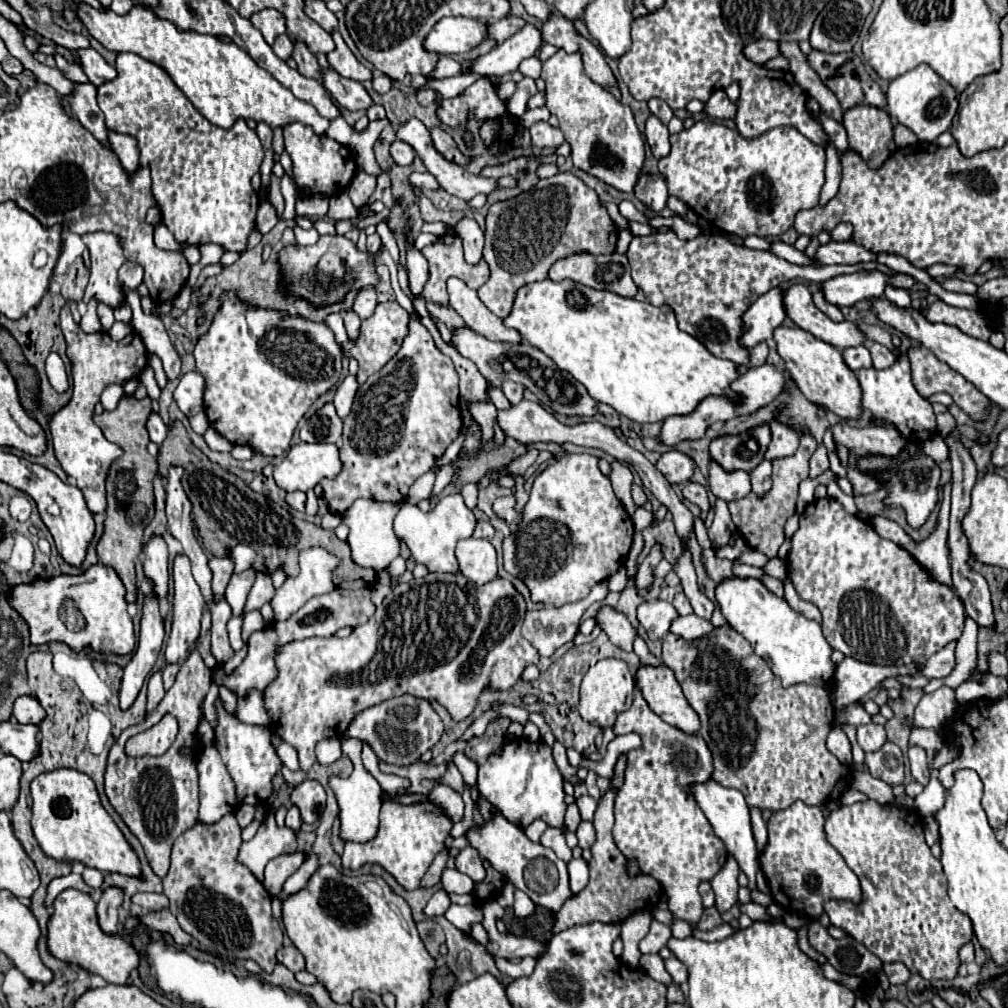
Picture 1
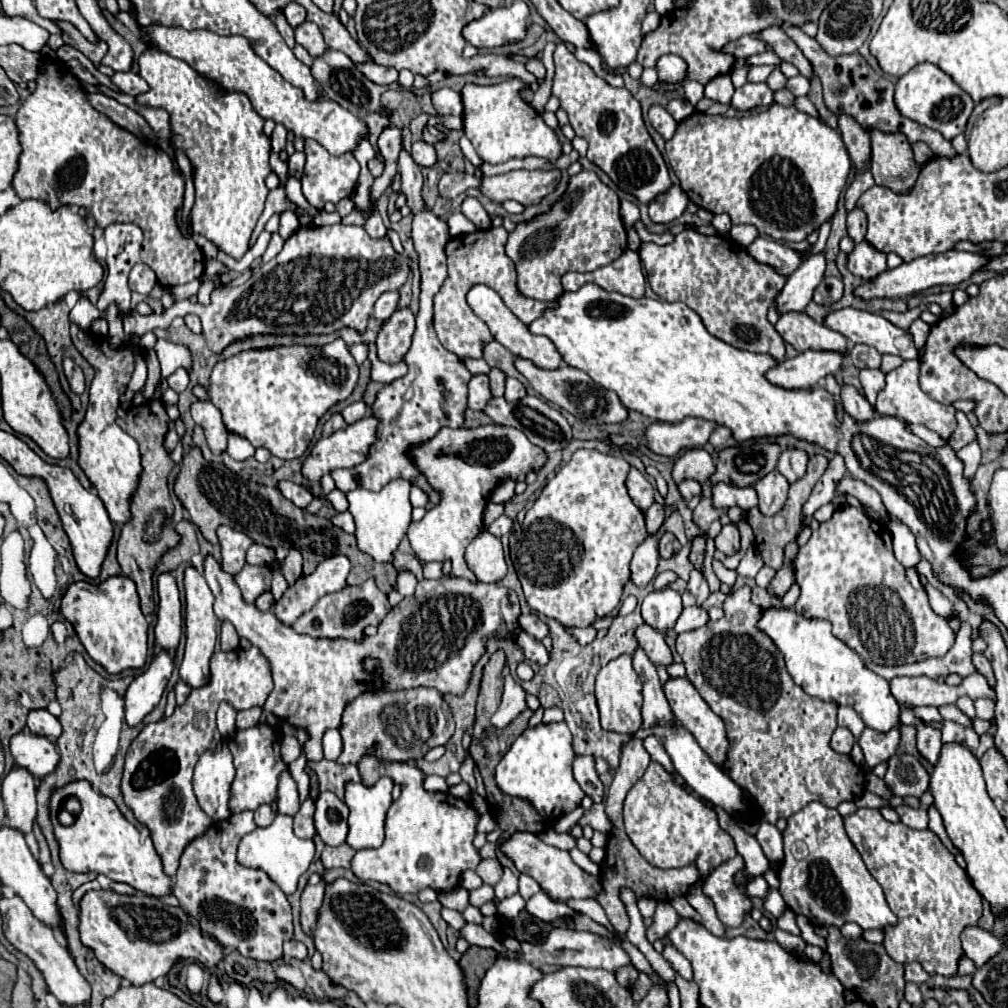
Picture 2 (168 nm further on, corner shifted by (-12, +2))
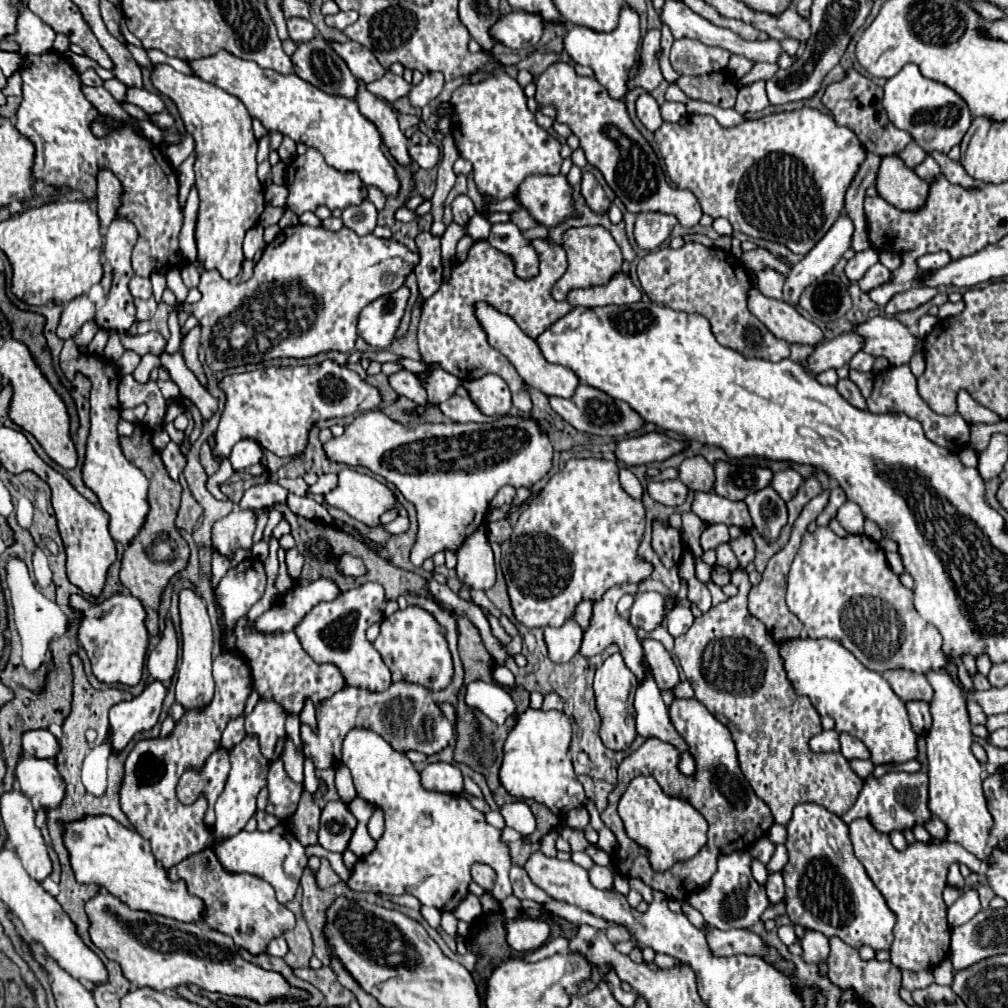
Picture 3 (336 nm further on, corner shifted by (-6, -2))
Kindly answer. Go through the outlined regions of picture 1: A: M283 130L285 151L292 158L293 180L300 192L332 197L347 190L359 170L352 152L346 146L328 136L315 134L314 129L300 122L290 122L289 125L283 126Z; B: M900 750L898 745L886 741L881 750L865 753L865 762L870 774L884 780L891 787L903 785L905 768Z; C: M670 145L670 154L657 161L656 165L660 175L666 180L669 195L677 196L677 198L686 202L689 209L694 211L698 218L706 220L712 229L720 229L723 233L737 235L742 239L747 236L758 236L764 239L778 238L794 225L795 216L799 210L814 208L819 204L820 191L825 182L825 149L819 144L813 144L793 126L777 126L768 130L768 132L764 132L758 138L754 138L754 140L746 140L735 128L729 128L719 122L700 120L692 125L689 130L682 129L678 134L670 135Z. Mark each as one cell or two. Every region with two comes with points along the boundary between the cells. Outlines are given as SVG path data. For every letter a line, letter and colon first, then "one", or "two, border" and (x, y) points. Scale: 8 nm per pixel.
A: one
B: one
C: one

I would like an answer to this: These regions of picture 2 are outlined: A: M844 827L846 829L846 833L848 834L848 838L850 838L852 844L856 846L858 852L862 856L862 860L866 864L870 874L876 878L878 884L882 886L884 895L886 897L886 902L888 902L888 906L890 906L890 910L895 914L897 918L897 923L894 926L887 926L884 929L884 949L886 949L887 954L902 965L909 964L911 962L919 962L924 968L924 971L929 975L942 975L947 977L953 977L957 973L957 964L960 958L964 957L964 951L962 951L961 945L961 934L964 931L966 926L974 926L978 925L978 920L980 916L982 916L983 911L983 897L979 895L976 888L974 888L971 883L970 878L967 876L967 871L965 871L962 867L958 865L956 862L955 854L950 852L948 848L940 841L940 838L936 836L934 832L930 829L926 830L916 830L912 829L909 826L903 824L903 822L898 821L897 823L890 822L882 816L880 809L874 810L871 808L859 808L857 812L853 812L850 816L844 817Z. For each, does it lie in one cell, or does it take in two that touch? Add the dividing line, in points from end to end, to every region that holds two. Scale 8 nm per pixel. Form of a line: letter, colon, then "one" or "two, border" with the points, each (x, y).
A: one

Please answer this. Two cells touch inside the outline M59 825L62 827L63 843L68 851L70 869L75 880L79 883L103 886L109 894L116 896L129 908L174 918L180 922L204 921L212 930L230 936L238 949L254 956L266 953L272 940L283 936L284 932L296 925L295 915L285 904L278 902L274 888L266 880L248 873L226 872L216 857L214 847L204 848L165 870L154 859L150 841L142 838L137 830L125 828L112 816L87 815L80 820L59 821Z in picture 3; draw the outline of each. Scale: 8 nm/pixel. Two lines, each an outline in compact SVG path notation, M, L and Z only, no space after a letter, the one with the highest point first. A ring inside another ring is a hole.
M107 814L87 815L80 820L59 821L75 880L97 884L134 910L159 914L180 922L201 922L204 903L187 890L183 881L173 881L154 859L151 844L135 829L125 828Z
M214 847L204 848L178 862L167 870L167 876L170 880L186 883L188 892L202 900L201 921L212 930L230 936L238 949L251 955L266 953L272 940L296 925L295 915L285 904L278 902L274 888L266 880L248 873L226 872L216 857Z

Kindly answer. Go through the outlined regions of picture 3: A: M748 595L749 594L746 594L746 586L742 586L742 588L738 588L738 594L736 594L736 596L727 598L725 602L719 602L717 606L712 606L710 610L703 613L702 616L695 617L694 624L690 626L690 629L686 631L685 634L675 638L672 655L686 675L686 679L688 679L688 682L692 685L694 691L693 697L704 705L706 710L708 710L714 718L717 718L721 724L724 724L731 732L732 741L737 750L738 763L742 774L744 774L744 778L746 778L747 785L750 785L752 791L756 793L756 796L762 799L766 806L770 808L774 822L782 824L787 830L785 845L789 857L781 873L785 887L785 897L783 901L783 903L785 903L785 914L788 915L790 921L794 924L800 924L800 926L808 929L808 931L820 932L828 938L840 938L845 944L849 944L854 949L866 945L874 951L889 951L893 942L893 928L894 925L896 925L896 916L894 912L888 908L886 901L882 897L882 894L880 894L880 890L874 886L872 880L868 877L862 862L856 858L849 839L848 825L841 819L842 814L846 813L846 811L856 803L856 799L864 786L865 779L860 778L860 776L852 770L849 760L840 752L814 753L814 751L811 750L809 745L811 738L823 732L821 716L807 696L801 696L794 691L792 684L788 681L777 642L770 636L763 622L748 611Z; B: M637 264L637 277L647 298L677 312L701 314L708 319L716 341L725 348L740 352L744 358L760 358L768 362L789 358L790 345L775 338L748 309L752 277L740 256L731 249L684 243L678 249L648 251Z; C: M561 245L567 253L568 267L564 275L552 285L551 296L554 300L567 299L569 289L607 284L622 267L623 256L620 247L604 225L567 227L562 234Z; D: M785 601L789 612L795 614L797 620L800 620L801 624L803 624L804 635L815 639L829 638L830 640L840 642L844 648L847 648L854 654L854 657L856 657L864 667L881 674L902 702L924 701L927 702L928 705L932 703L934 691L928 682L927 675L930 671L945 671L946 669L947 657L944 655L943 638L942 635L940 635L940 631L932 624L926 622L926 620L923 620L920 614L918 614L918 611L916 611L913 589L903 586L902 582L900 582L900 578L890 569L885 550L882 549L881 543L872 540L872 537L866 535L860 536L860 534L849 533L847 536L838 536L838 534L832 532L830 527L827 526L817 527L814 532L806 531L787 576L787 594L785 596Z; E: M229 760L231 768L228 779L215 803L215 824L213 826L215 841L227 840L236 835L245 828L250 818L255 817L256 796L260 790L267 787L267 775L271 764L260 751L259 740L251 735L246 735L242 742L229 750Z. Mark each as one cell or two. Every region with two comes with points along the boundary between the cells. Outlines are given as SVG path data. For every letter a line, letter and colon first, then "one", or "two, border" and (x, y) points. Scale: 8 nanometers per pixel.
A: two, border (840, 816), (817, 803), (802, 802), (792, 810), (791, 818), (785, 827)
B: one
C: one
D: two, border (881, 674), (888, 669), (903, 668), (926, 675)
E: one

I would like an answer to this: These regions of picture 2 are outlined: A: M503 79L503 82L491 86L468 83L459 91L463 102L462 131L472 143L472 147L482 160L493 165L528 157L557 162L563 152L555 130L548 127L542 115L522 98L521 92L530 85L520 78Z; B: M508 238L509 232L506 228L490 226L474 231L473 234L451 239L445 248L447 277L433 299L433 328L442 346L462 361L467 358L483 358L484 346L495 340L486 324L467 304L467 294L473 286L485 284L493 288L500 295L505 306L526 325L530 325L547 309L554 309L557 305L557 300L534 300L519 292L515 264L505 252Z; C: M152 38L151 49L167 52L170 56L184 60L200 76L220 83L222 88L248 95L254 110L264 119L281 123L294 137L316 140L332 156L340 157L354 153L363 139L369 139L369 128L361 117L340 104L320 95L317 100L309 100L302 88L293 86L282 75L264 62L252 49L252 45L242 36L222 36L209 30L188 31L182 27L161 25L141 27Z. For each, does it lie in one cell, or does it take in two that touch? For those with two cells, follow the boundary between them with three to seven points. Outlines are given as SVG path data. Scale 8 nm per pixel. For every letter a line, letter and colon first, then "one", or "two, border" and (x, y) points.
A: one
B: one
C: one

